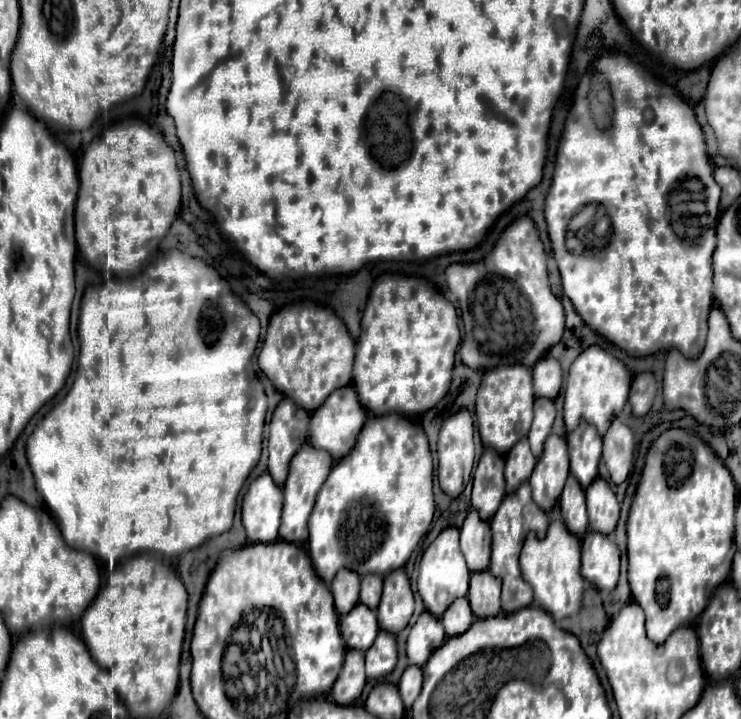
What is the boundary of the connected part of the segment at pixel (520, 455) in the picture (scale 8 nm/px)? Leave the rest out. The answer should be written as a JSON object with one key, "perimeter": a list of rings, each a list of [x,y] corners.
{"perimeter":[[[528,439],[518,441],[506,455],[506,483],[508,483],[508,493],[516,491],[520,483],[528,481],[532,475],[532,467],[536,465],[536,457],[530,451]]]}

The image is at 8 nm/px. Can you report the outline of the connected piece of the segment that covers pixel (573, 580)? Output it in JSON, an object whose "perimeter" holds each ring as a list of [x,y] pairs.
{"perimeter":[[[554,509],[554,517],[550,521],[548,533],[544,539],[536,539],[530,535],[524,543],[520,555],[522,575],[534,589],[534,605],[544,607],[544,611],[552,613],[556,621],[576,615],[580,611],[580,601],[586,589],[586,583],[580,575],[580,541],[566,531],[560,519],[560,509]]]}

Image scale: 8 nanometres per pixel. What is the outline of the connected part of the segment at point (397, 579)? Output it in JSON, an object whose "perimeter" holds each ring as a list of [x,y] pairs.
{"perimeter":[[[404,569],[392,571],[384,577],[384,593],[378,605],[378,623],[382,631],[400,633],[414,613],[414,595]]]}

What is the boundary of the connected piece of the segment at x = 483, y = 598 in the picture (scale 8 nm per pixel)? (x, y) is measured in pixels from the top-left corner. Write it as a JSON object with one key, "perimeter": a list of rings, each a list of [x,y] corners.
{"perimeter":[[[490,571],[472,573],[468,601],[476,619],[500,615],[500,585],[500,579],[492,577]]]}

